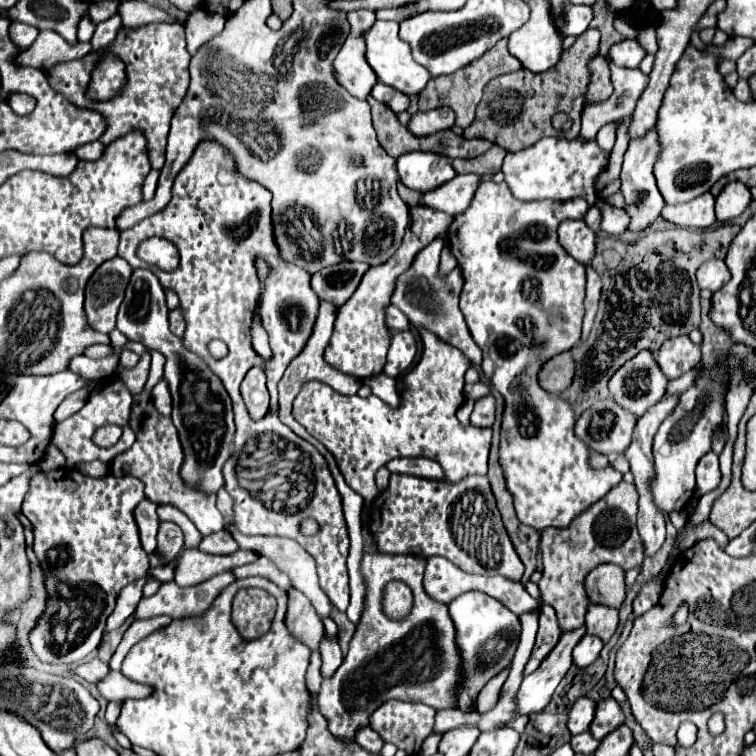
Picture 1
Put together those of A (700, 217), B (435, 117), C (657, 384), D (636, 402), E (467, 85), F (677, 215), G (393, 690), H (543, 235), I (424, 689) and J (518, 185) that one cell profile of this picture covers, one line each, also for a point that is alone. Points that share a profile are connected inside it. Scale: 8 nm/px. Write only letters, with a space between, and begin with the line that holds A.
A F
B
C D
E
G I
H
J

